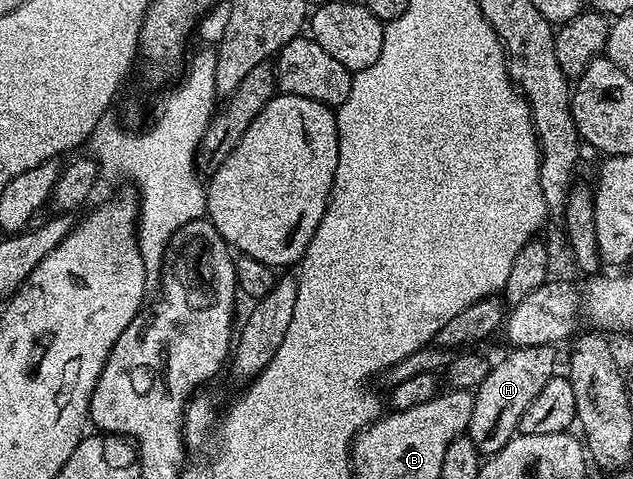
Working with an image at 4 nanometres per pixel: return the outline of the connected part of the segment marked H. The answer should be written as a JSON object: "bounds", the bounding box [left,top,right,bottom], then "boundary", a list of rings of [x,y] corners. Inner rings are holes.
{"bounds":[468,346,559,456],"boundary":[[[553,346],[516,347],[507,350],[507,355],[491,366],[483,383],[473,392],[475,405],[472,408],[468,434],[483,456],[495,455],[519,434],[518,422],[522,419],[524,409],[532,405],[536,393],[540,393],[540,389],[544,389],[544,385],[548,385],[548,381],[559,370],[558,355],[554,351],[557,350]]]}

